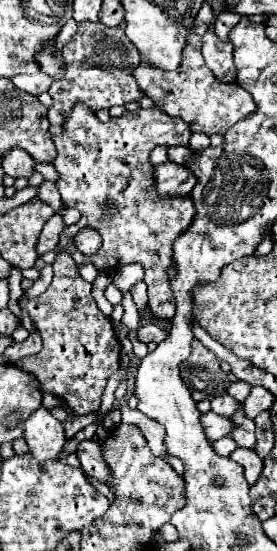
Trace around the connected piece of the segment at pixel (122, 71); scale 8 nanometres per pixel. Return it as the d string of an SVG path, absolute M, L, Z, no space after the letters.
M80 23L76 35L62 47L62 59L66 63L66 75L48 89L54 99L48 109L48 121L52 125L64 123L64 115L68 115L78 101L84 101L92 111L98 111L144 97L136 79L132 79L132 71L140 63L140 53L124 35L124 25L104 27L102 23Z

